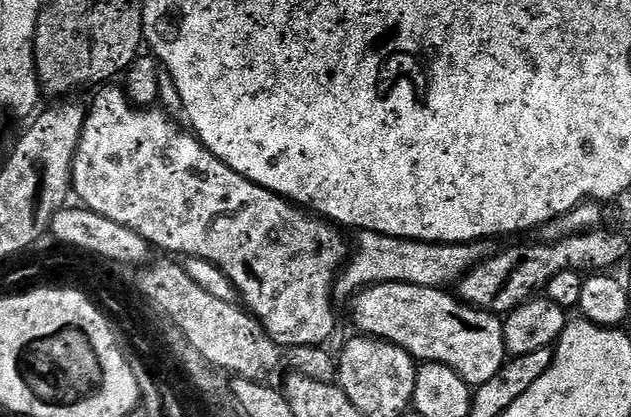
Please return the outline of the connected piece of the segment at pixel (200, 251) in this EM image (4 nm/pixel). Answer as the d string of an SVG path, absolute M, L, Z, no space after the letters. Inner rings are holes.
M115 84L104 85L99 92L100 94L95 98L95 103L90 103L89 109L86 111L84 130L80 134L80 144L72 162L71 185L74 197L79 197L80 200L78 201L93 212L108 217L109 220L116 221L117 224L127 226L133 232L139 233L156 251L168 250L171 253L168 255L171 256L209 260L209 264L215 264L217 268L221 268L221 272L225 272L227 279L234 284L242 305L259 319L260 326L267 331L268 336L280 348L321 346L330 343L331 333L335 330L335 306L331 303L331 286L333 290L337 282L337 271L349 258L349 242L346 242L339 235L342 233L326 218L316 216L314 213L292 204L288 199L280 198L272 190L261 188L256 182L251 182L245 176L233 172L233 168L229 168L217 156L213 156L213 152L206 150L194 133L188 132L186 129L184 129L185 131L179 130L178 124L171 122L173 120L172 115L166 109L143 109L132 105L126 93L120 87L118 90Z

